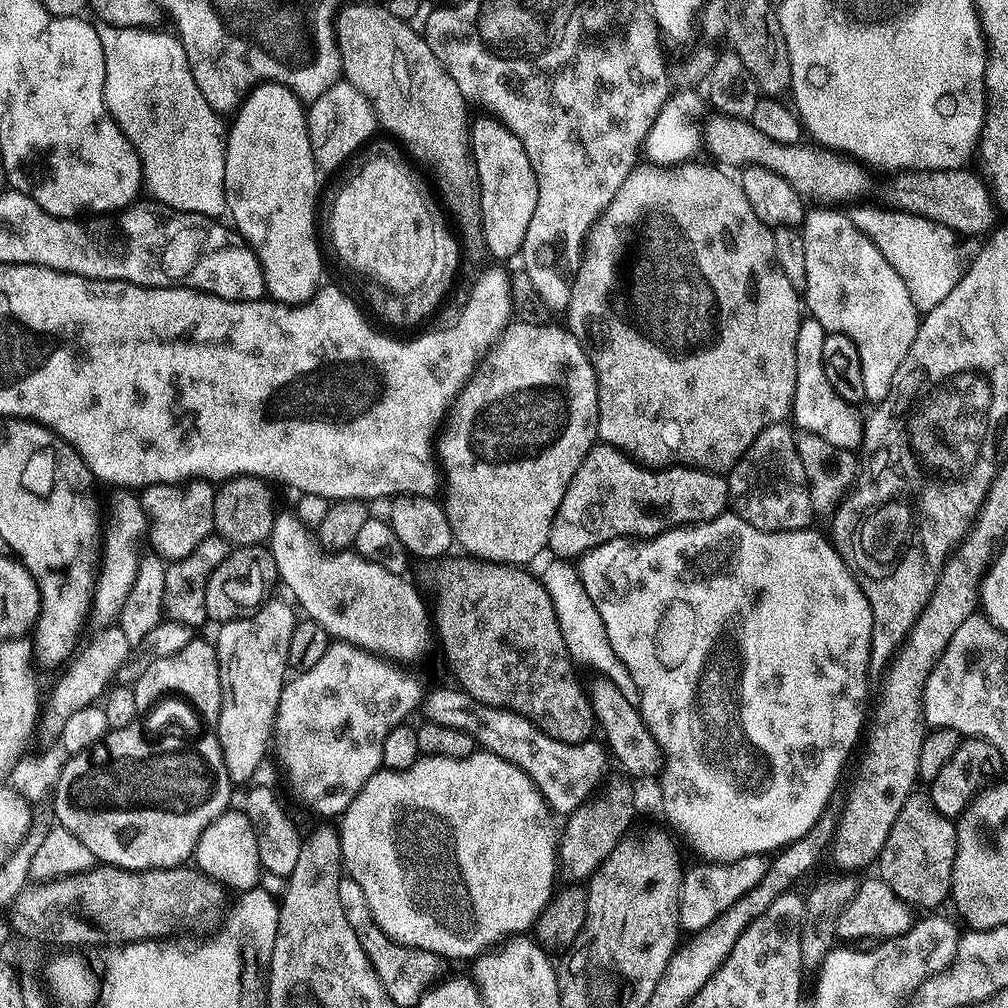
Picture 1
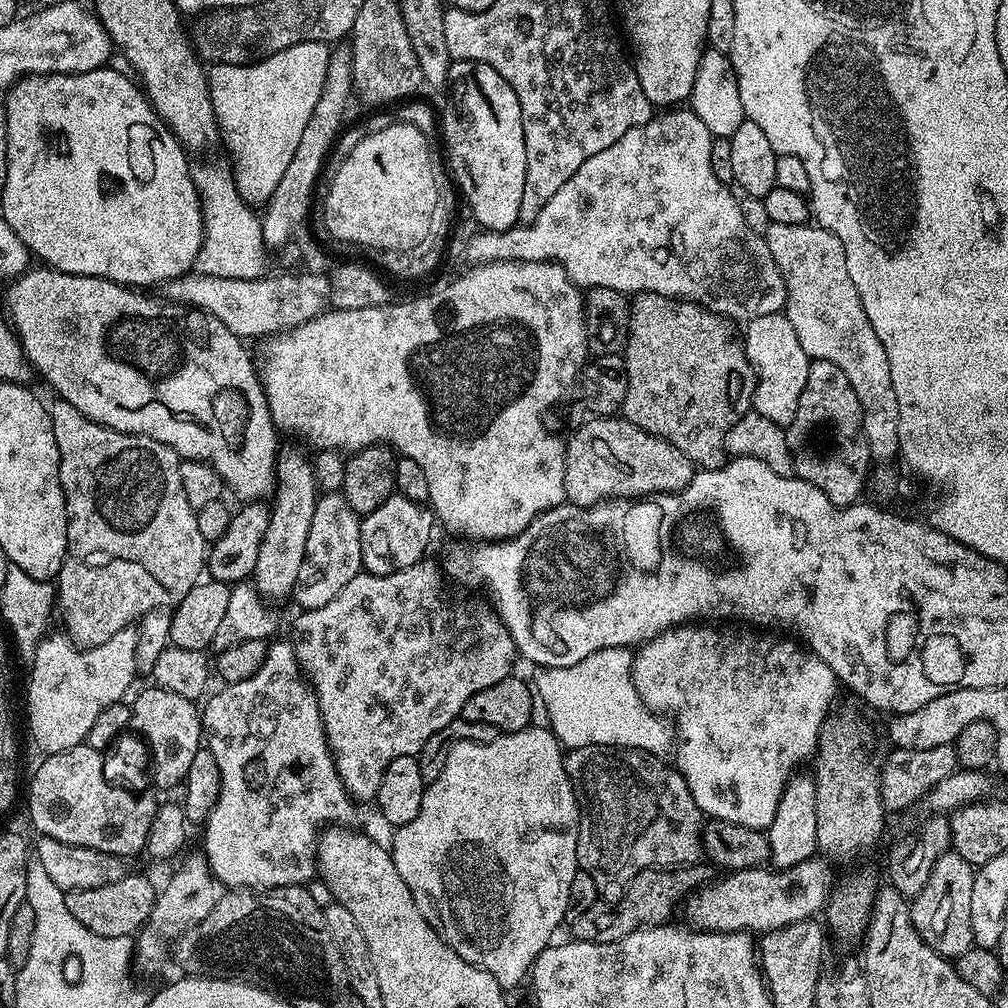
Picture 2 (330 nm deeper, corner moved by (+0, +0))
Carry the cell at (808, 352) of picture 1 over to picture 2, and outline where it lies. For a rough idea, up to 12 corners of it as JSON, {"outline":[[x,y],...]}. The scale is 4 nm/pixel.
{"outline":[[784,312],[747,321],[752,406],[787,426],[810,358]]}

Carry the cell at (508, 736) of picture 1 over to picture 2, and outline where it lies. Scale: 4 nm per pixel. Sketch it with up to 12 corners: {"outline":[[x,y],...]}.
{"outline":[[636,748],[565,755],[576,863],[601,901],[701,859],[680,771]]}

